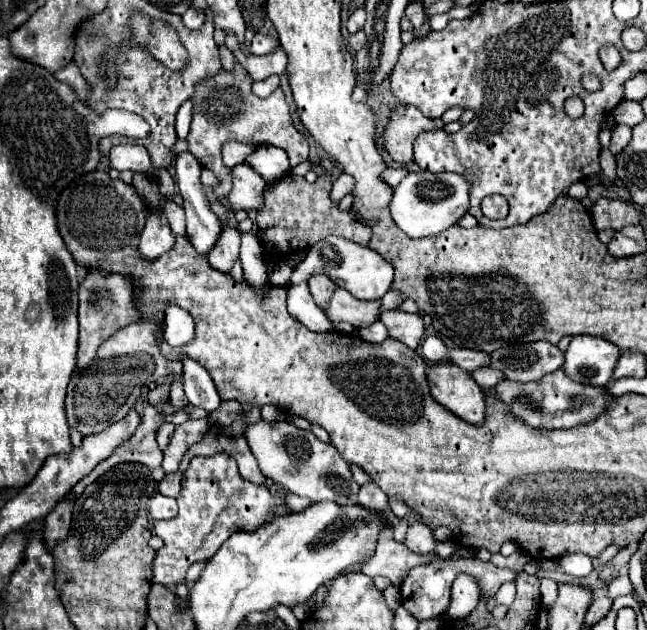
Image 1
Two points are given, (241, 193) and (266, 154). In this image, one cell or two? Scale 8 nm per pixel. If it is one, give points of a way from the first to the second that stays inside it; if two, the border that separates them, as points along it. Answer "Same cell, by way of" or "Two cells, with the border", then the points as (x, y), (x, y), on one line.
Two cells, with the border (246, 162), (255, 171), (257, 171), (257, 173), (259, 173), (261, 177), (263, 177), (264, 184), (266, 187)

